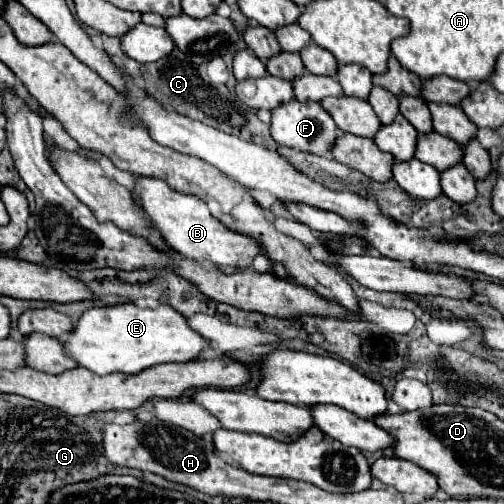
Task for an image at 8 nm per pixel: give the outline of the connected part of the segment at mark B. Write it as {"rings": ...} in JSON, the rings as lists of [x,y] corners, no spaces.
{"rings":[[[135,178],[131,198],[151,220],[151,226],[163,236],[165,244],[185,258],[209,260],[223,270],[233,270],[233,268],[249,268],[253,264],[253,258],[263,252],[257,240],[237,234],[227,226],[223,226],[217,218],[213,218],[203,200],[199,200],[197,196],[181,194],[169,188],[163,180]]]}

